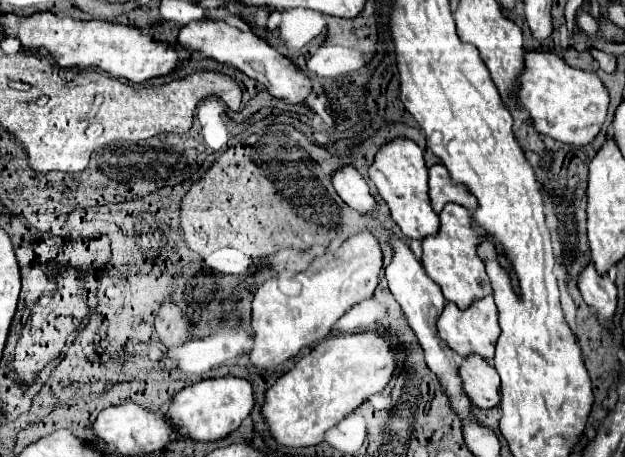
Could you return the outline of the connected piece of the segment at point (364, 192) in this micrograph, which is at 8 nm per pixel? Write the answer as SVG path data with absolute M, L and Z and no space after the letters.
M343 165L339 167L333 177L333 187L339 193L339 197L357 213L361 215L371 215L377 211L377 199L371 193L371 187L365 179L365 175L355 169L355 165Z

